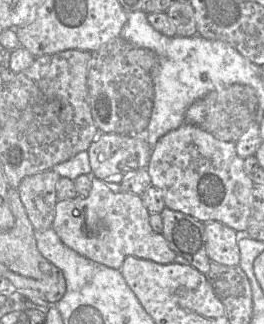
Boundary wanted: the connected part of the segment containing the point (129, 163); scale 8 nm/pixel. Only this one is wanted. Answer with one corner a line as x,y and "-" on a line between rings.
99,133
87,151
93,176
121,182
131,172
147,168
152,148
143,136

